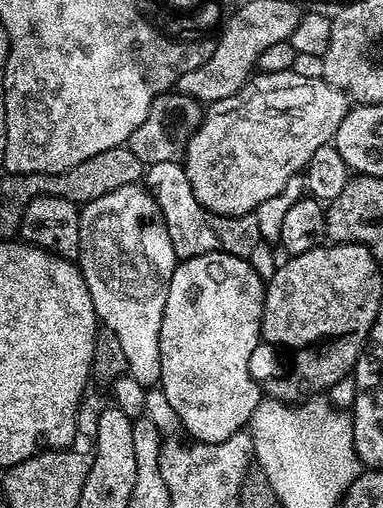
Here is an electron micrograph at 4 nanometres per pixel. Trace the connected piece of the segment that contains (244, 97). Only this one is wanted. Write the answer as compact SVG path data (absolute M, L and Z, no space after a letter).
M292 71L258 72L235 95L212 102L204 110L201 125L187 143L183 164L191 191L195 191L195 199L199 199L205 209L224 217L253 213L259 203L271 199L271 195L279 195L285 184L304 170L319 147L334 140L337 128L350 108L351 102L345 93L331 87L323 79L306 79L304 75L295 75Z

